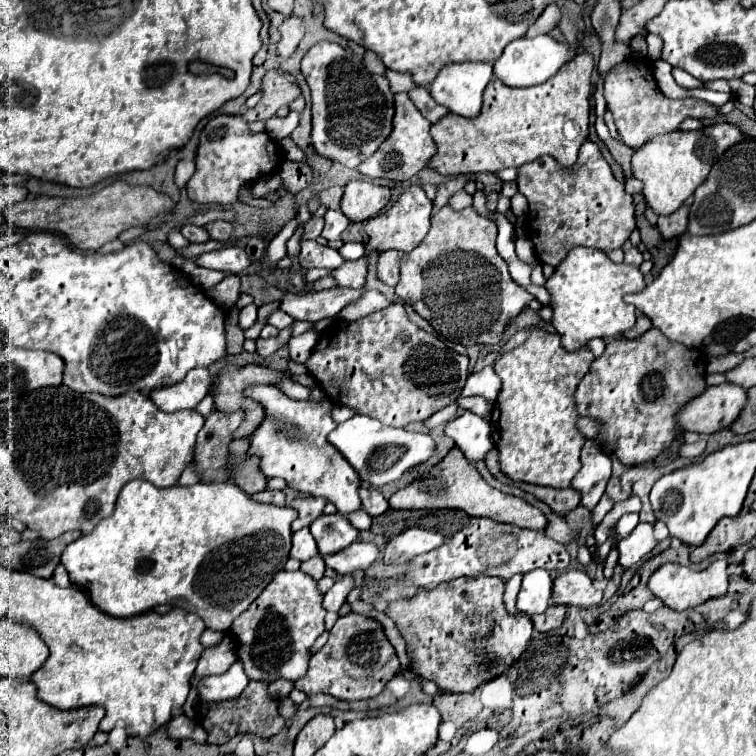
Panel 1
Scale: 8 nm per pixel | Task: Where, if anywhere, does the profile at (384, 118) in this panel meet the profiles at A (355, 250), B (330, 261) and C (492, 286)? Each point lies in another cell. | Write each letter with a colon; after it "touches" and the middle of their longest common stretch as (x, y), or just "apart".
A: apart
B: apart
C: apart

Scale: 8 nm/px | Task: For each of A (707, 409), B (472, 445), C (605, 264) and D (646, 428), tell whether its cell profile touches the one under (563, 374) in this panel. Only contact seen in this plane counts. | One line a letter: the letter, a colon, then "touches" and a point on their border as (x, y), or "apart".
A: apart
B: touches (491, 433)
C: touches (563, 345)
D: touches (577, 387)

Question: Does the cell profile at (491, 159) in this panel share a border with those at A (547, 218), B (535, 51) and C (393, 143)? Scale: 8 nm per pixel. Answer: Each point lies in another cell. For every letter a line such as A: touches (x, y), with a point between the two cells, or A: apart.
A: touches (556, 158)
B: touches (536, 84)
C: touches (430, 126)

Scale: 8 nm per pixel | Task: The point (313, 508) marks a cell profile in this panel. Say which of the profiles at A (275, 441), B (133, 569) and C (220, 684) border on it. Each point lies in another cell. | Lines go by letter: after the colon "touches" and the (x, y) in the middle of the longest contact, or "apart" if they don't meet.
A: touches (320, 496)
B: touches (296, 517)
C: apart

